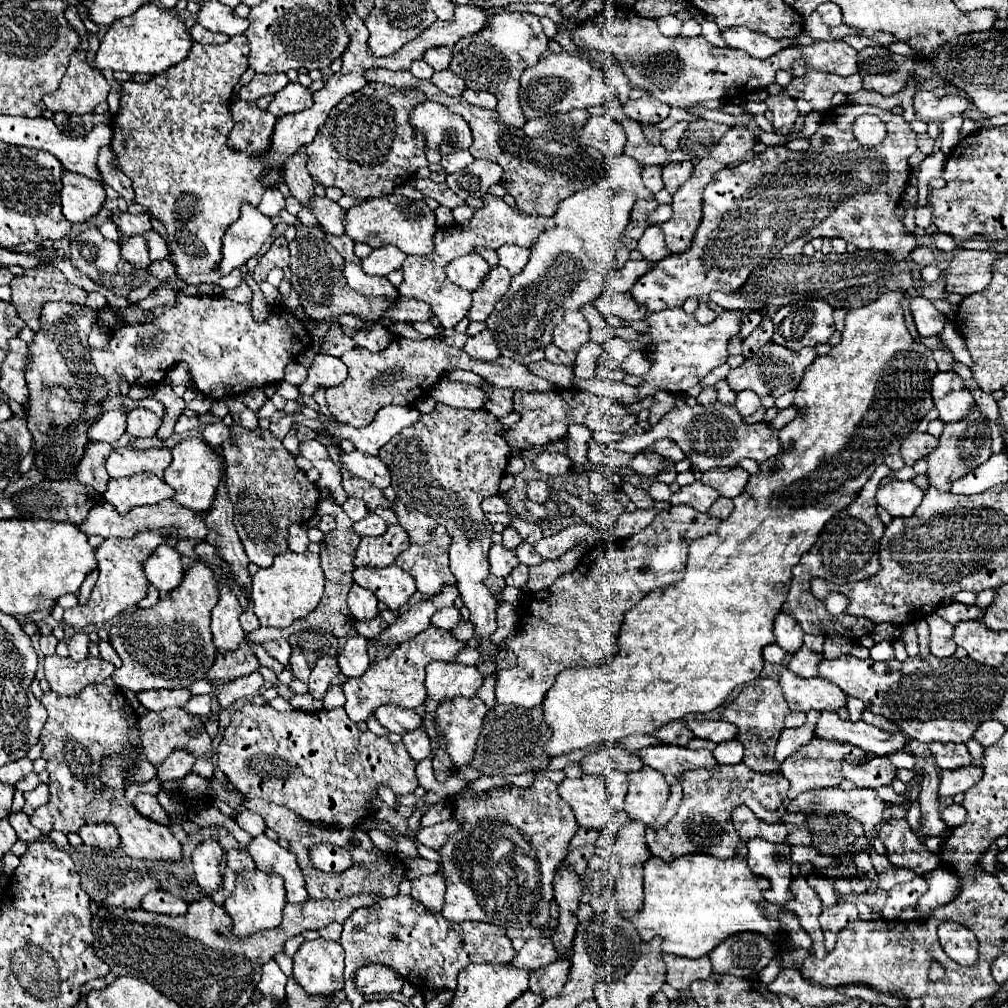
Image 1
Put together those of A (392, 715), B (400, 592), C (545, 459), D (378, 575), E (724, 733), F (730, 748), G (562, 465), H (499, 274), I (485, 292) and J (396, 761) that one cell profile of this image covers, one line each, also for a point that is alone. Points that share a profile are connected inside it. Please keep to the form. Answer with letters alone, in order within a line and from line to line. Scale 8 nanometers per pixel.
A
B D
C G
E
F
H I
J

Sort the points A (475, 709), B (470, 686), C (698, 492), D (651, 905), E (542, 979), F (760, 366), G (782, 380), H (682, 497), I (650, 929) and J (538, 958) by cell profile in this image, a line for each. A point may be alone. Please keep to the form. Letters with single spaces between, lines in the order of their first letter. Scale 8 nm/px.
A
B
C H
D I
E
F G
J

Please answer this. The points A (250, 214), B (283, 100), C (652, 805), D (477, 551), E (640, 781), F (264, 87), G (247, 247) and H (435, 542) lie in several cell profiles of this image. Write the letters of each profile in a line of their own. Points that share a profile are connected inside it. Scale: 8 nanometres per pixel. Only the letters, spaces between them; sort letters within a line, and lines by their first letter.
A G
B
C E
D
F
H

